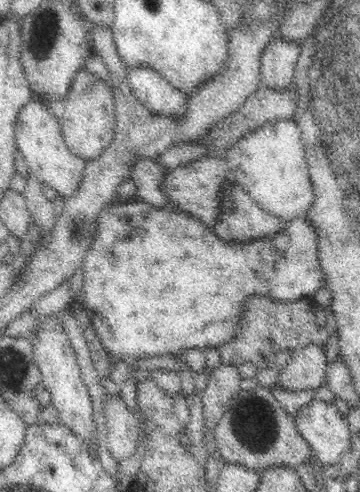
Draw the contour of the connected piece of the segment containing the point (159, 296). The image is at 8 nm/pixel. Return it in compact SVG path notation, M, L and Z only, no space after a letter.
M114 201L97 221L96 234L82 270L82 308L102 348L113 361L129 362L166 354L179 357L186 350L218 347L234 338L239 314L252 295L262 294L278 301L311 299L327 282L320 268L318 233L308 219L284 226L284 232L250 244L224 244L213 230L186 212L156 209L148 204Z

